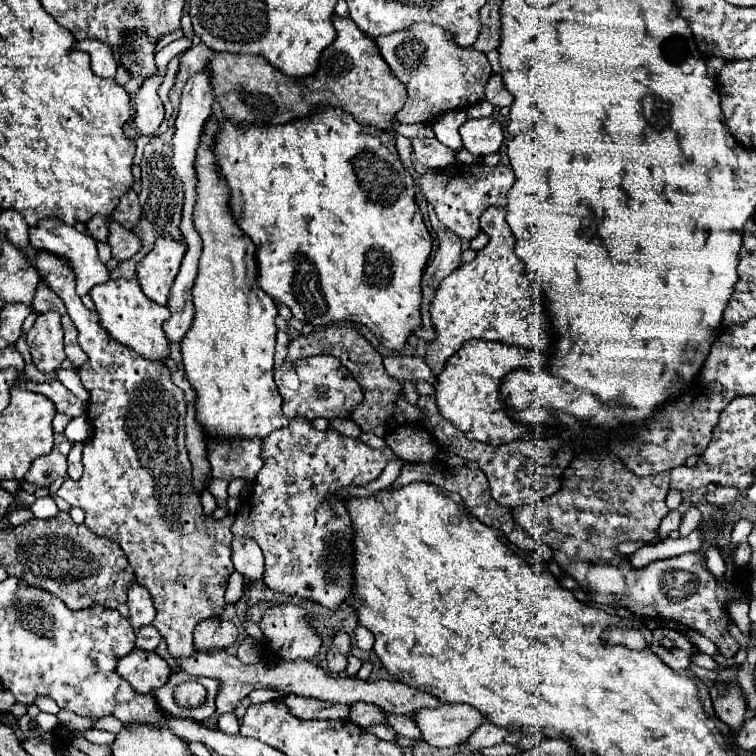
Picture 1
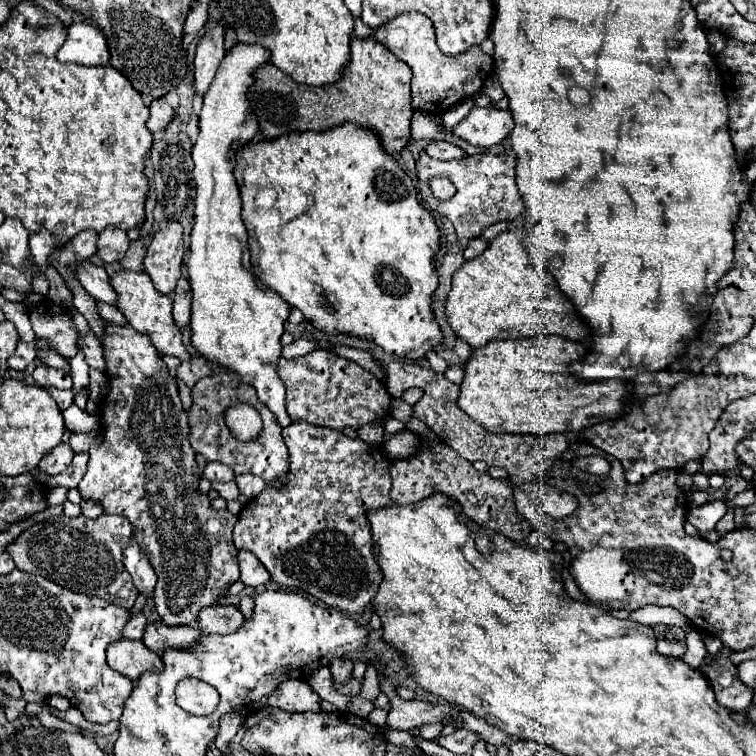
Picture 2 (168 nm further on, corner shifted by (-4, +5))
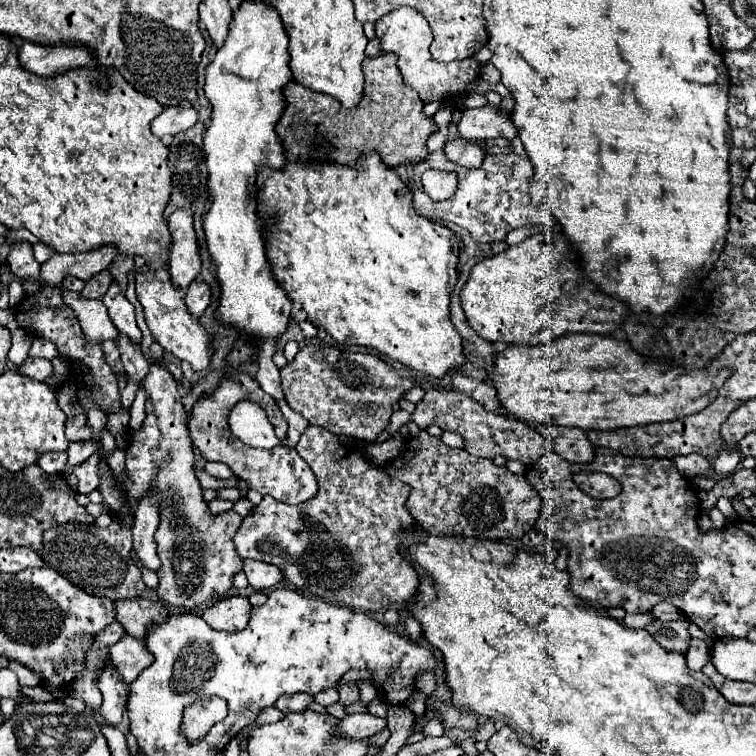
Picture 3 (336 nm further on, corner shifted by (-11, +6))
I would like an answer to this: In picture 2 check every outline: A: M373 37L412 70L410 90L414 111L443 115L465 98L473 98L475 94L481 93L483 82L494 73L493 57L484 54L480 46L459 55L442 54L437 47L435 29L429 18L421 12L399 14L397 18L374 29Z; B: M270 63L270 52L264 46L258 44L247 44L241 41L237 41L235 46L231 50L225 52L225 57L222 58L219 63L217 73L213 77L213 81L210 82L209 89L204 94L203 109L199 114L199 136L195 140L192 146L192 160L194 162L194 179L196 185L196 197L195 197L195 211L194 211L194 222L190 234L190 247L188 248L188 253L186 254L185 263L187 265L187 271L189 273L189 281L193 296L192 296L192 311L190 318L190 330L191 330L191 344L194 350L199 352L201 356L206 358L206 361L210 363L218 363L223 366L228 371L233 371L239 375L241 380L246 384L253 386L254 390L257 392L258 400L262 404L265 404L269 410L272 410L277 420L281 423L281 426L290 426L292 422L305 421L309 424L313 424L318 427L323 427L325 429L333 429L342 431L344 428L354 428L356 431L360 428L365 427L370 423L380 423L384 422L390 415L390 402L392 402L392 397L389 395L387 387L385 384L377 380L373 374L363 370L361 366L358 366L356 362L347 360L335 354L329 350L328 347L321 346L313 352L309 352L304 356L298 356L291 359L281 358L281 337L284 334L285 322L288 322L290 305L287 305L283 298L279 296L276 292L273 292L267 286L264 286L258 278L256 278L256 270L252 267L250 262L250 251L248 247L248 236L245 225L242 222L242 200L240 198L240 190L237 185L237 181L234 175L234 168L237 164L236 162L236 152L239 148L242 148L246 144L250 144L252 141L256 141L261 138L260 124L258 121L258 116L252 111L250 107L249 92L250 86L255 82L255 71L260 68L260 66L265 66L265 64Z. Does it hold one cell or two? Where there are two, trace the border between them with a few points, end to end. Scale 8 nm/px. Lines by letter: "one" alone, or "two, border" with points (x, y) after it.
A: one
B: two, border (280, 357), (276, 364), (276, 374), (284, 385), (285, 409), (292, 421)

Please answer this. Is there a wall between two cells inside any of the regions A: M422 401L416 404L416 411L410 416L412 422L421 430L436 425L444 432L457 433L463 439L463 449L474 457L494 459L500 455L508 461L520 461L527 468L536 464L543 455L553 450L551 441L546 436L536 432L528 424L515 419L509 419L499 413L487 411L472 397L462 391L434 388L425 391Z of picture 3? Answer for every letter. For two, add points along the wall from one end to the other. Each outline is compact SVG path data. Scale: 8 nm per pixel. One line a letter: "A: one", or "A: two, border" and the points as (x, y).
A: one

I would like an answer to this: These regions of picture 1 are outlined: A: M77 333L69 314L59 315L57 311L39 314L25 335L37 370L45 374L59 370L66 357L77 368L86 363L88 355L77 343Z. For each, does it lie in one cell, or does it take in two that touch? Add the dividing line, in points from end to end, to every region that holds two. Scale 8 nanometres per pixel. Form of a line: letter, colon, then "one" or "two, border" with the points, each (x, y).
A: two, border (62, 315), (63, 350), (66, 356)

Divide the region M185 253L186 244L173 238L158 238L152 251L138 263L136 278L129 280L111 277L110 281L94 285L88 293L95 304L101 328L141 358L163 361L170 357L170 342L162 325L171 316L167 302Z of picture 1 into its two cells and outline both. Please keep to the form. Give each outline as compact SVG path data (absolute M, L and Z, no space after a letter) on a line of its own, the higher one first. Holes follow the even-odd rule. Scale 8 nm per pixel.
M161 237L156 240L152 251L137 265L136 279L148 299L167 306L171 287L179 273L186 244L173 238Z
M111 277L110 281L94 285L88 295L93 299L98 323L115 341L125 345L134 354L148 360L170 357L170 342L163 332L163 322L171 316L168 306L159 305L143 293L139 280Z

